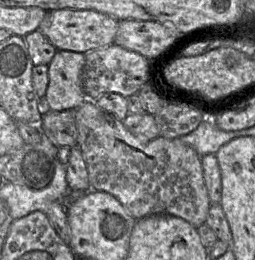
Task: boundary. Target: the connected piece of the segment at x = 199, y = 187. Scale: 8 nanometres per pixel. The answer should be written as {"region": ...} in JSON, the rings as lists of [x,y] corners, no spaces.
{"region":[[[87,99],[76,110],[77,146],[80,148],[88,171],[90,188],[113,195],[136,220],[155,214],[180,217],[194,227],[204,224],[212,204],[205,185],[201,156],[180,138],[159,136],[153,140],[140,140],[129,132],[123,122]]]}

